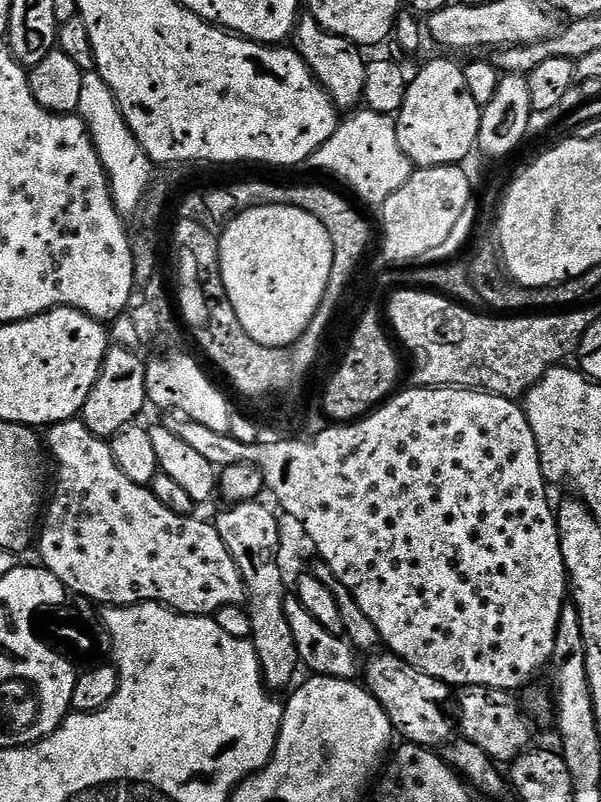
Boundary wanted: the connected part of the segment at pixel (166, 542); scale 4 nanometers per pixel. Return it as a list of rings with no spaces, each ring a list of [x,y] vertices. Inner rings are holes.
[[[83,419],[53,424],[47,432],[47,451],[51,459],[53,456],[60,463],[60,469],[56,472],[56,493],[53,496],[51,493],[47,501],[38,532],[39,563],[62,582],[65,590],[93,600],[88,601],[93,605],[124,608],[127,604],[163,604],[183,616],[215,617],[222,606],[245,603],[244,579],[215,523],[196,520],[195,515],[174,514],[174,510],[166,510],[154,498],[151,487],[130,482],[118,470],[118,462],[114,462],[111,443],[103,436],[96,436],[84,425]]]

